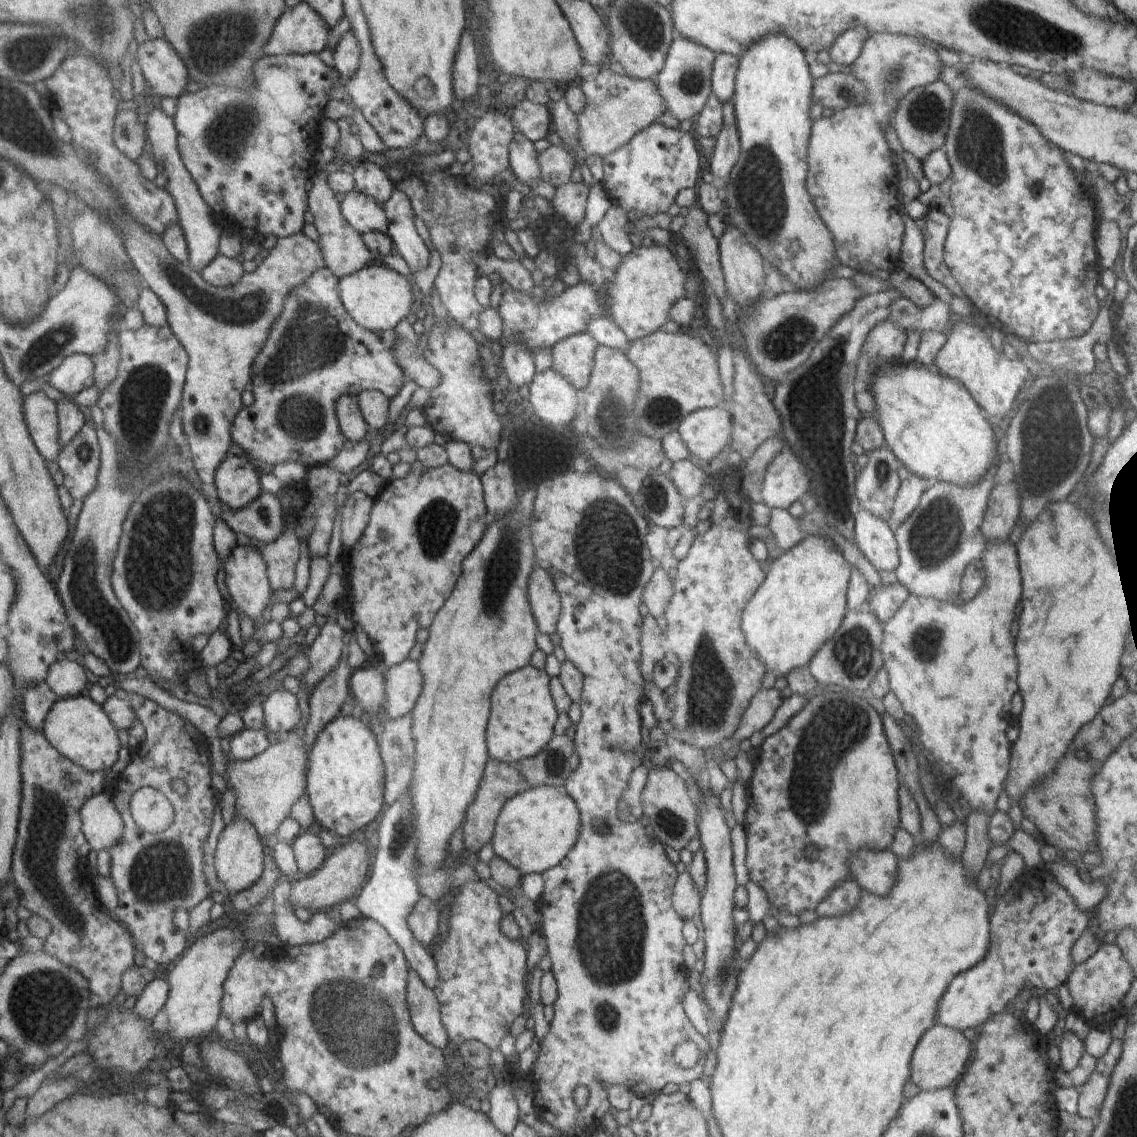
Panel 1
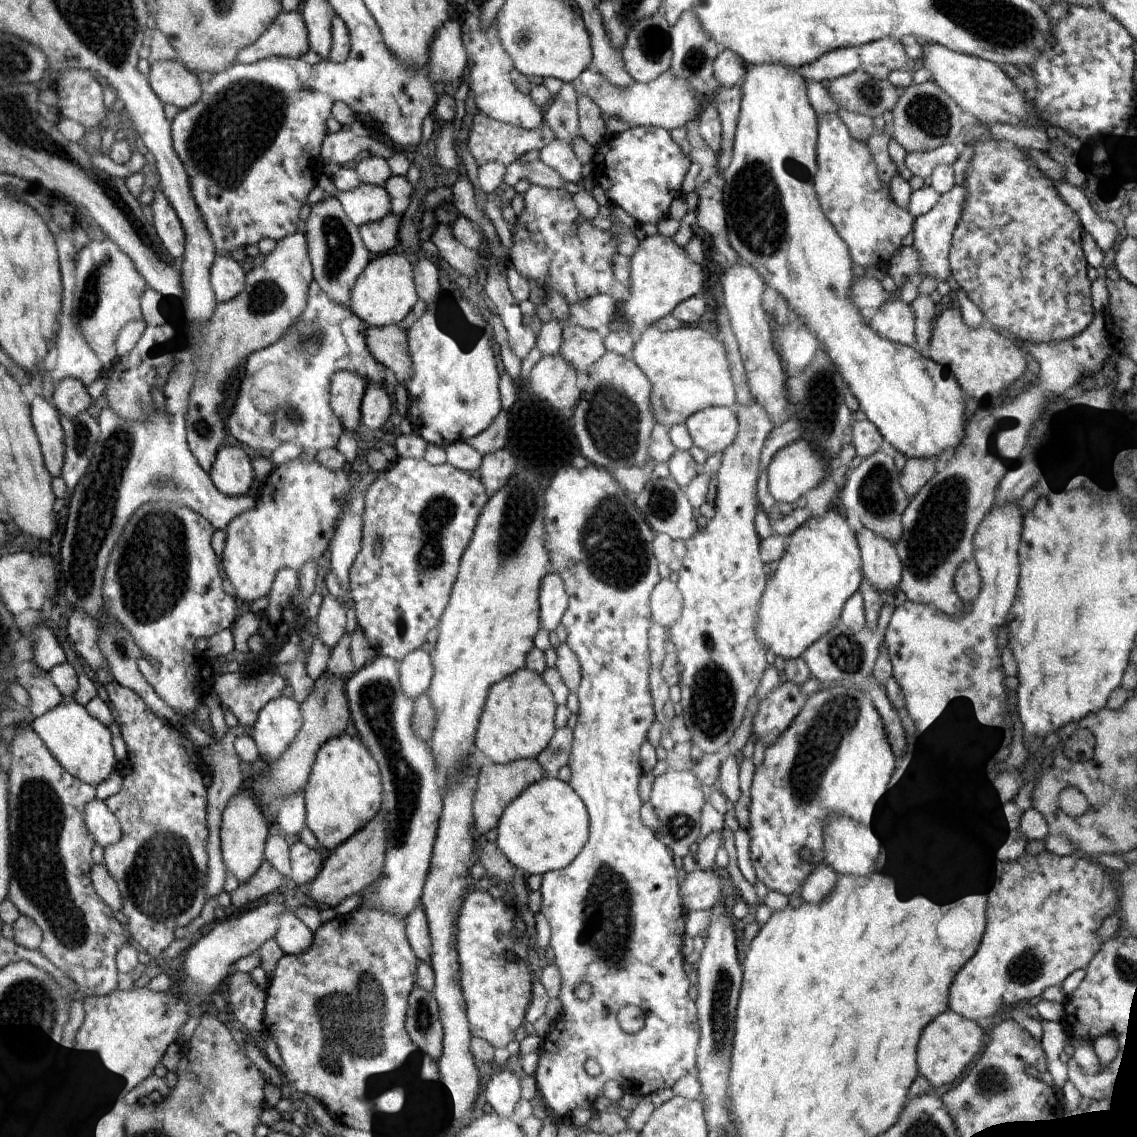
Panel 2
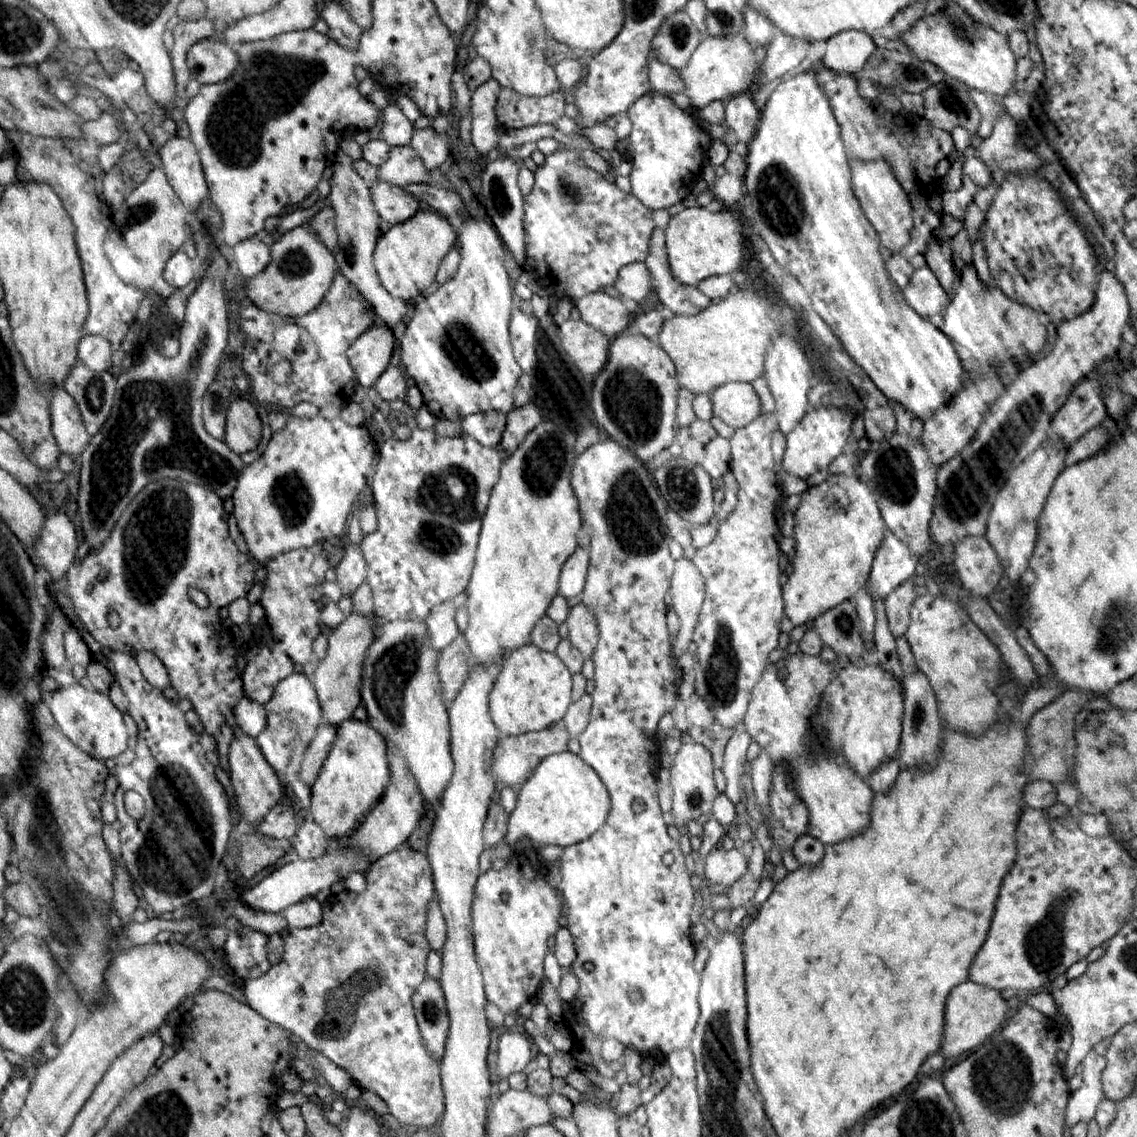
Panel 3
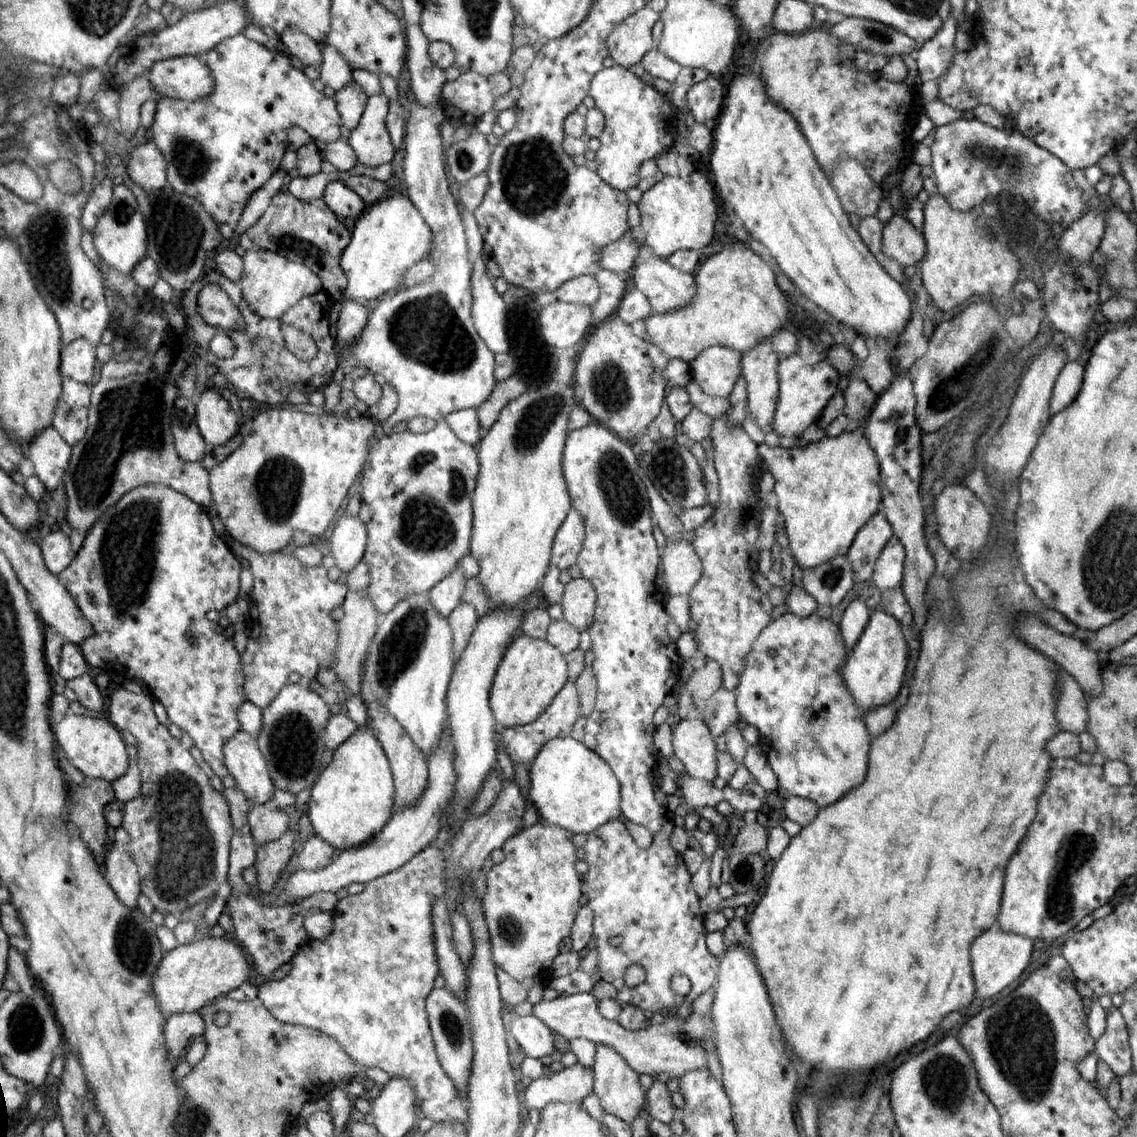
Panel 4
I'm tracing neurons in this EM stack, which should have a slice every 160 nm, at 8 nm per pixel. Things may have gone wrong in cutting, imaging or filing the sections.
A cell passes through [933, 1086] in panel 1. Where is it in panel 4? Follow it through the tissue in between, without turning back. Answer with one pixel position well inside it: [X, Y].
[999, 958]

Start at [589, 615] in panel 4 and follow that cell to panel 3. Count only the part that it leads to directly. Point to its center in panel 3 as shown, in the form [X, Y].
[582, 628]

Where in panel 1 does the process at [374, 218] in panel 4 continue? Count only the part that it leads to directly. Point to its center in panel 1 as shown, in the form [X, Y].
[378, 297]

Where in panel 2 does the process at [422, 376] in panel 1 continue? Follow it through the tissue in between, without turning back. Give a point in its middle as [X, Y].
[389, 345]

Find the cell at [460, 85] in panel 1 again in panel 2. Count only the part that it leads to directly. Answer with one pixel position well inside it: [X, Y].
[447, 57]

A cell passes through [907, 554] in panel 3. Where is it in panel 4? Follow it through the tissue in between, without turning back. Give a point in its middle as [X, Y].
[876, 533]

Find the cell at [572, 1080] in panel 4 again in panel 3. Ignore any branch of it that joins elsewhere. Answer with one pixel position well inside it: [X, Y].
[516, 1109]

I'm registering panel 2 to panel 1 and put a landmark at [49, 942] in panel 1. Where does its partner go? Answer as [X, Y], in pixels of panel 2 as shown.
[49, 942]

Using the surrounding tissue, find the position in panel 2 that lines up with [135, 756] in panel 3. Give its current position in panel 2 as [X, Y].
[124, 789]

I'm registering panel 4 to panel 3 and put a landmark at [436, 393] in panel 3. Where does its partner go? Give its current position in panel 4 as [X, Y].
[413, 387]

